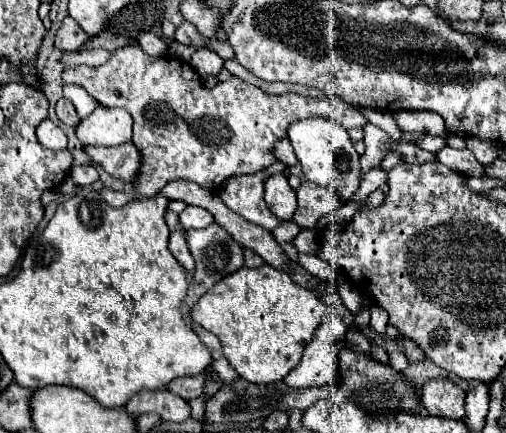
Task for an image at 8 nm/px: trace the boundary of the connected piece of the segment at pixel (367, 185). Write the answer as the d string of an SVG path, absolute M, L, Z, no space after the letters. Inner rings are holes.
M382 168L370 170L370 172L366 174L366 178L362 180L362 184L360 184L360 188L358 188L358 194L354 194L354 202L356 202L356 204L364 202L364 200L368 198L368 194L374 192L382 182L386 182L386 172L384 172Z

